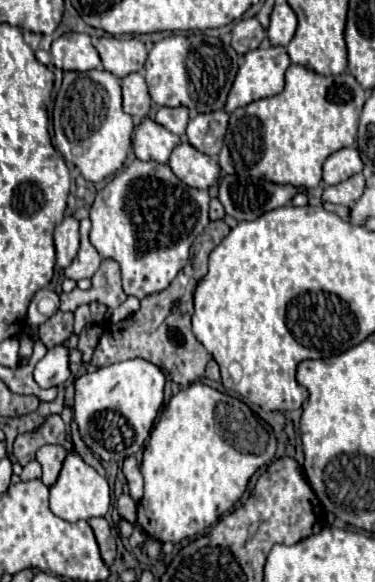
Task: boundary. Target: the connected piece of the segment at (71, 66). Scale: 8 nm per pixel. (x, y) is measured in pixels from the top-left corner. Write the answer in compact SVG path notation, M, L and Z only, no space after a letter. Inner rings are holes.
M67 33L51 45L53 65L62 71L88 72L100 68L100 56L88 34Z

